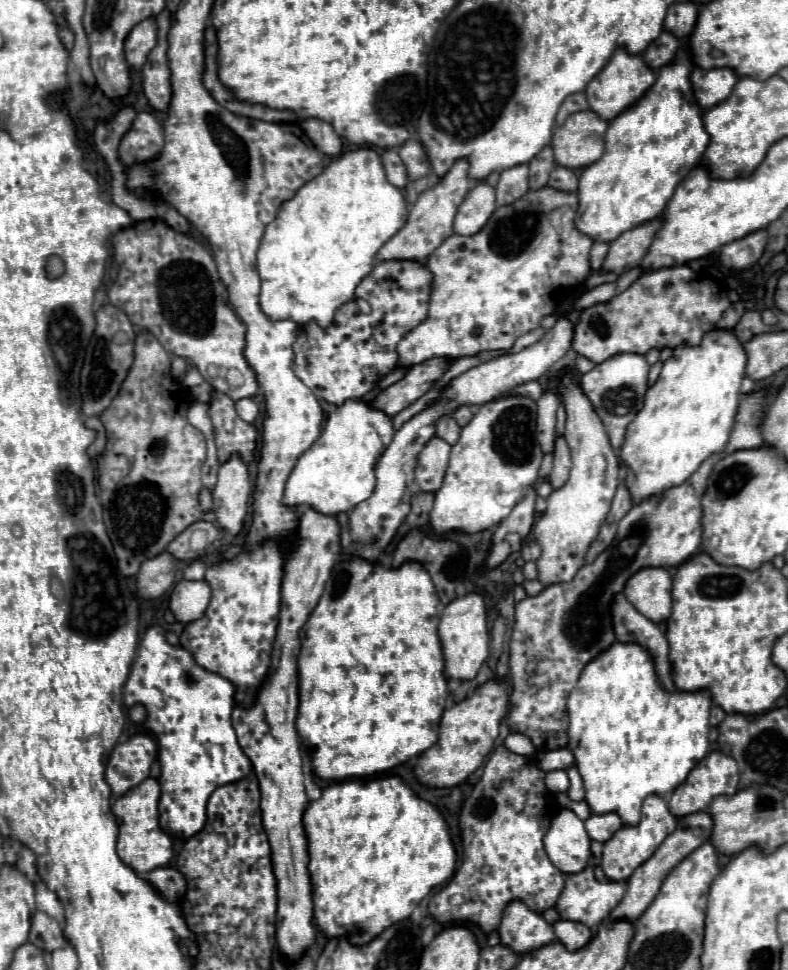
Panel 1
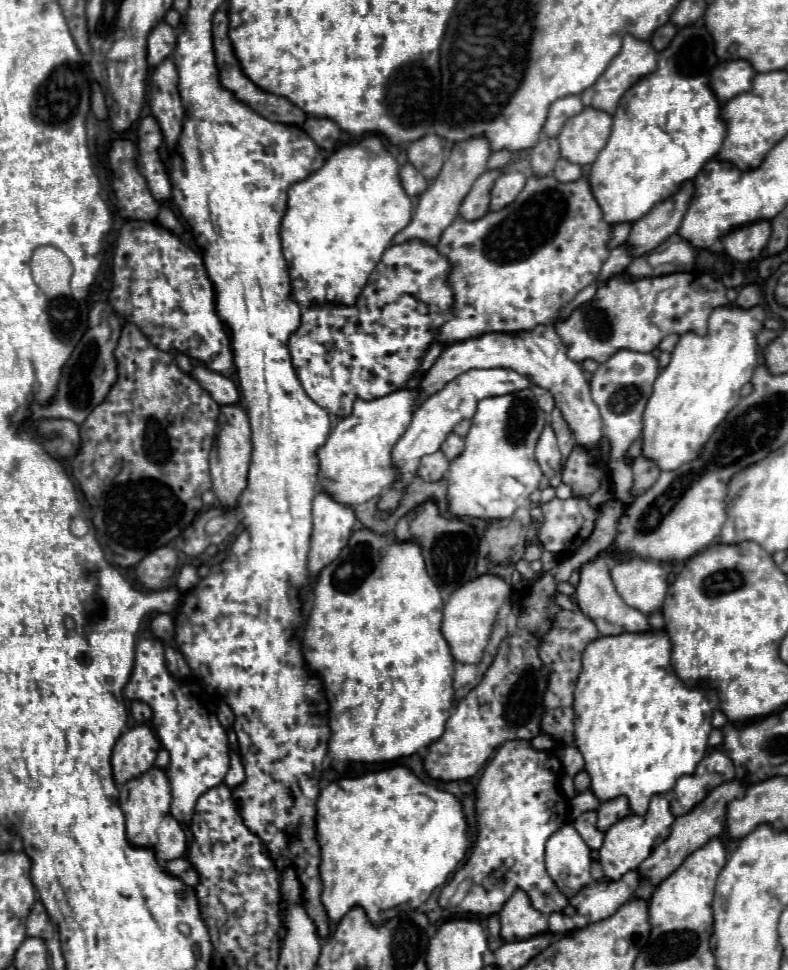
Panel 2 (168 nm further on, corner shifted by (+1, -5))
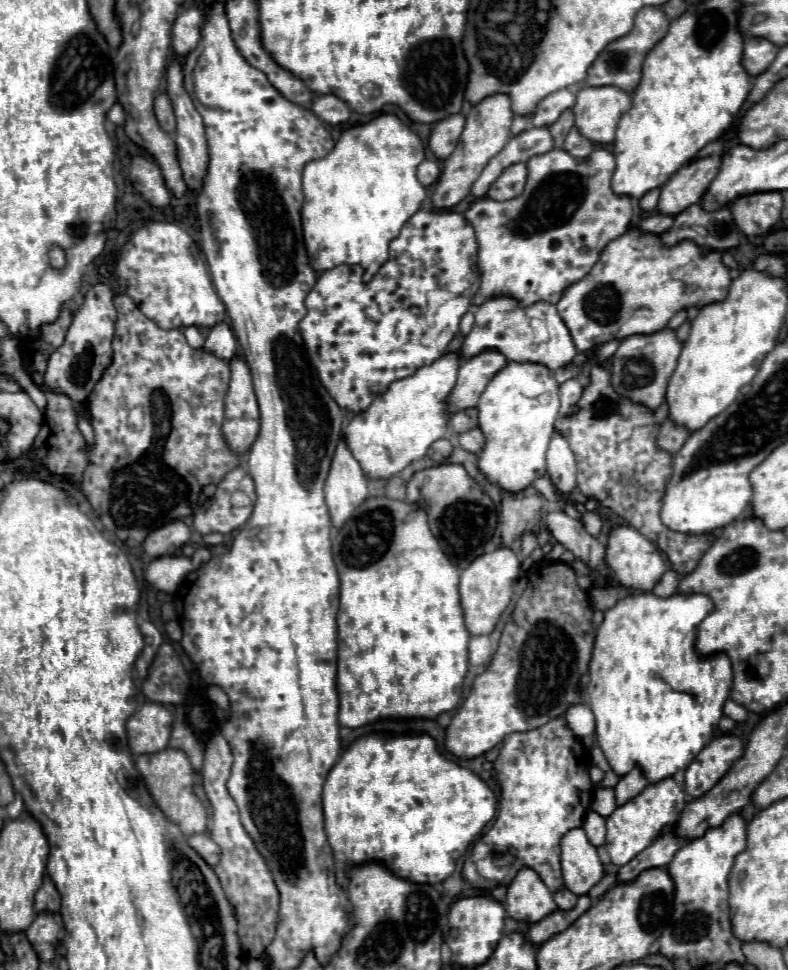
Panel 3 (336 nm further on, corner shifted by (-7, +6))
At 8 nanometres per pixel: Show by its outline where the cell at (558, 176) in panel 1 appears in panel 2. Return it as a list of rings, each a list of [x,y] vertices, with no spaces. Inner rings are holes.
[[[560,158],[552,176],[556,176],[556,180],[560,180],[560,182],[572,182],[582,176],[582,168],[578,164],[570,164],[568,160]]]

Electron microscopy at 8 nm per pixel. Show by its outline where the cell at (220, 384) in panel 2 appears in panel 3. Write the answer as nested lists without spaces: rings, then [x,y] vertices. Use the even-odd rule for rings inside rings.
[[[220,323],[220,325],[214,325],[206,337],[206,343],[204,343],[204,349],[230,361],[236,353],[236,337],[234,333],[230,331],[228,323]]]

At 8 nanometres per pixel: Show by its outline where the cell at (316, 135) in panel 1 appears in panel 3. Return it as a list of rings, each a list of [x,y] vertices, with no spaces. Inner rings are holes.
[[[320,95],[318,99],[314,99],[312,103],[312,111],[326,123],[330,125],[340,125],[346,123],[350,117],[350,109],[348,105],[338,99],[336,95]]]

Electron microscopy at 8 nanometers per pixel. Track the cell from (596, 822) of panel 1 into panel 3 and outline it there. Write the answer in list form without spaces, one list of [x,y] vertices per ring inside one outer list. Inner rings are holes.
[[[634,767],[634,769],[628,771],[626,775],[622,775],[620,781],[618,781],[618,785],[614,787],[614,789],[616,789],[618,805],[622,805],[622,803],[626,803],[628,799],[636,797],[646,785],[648,785],[648,779],[644,777],[644,773],[642,773],[640,767]]]

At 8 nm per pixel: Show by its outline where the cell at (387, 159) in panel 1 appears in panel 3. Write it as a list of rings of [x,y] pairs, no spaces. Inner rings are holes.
[[[424,161],[424,163],[420,163],[420,167],[418,167],[418,181],[424,187],[434,185],[438,175],[440,175],[440,165],[436,161]]]

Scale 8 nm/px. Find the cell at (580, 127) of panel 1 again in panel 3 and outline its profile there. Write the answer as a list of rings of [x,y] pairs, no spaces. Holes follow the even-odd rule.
[[[582,87],[576,93],[576,105],[572,107],[576,127],[584,137],[598,145],[610,145],[616,137],[620,117],[632,107],[632,95],[606,87]]]

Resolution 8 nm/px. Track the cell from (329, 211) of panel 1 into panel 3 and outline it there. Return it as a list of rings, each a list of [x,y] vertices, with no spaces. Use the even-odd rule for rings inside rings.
[[[382,113],[364,125],[346,129],[336,141],[332,153],[310,161],[304,167],[302,229],[310,263],[318,273],[334,269],[342,263],[362,265],[366,269],[364,281],[370,281],[378,273],[384,261],[388,261],[388,243],[400,233],[402,225],[420,209],[422,201],[426,199],[426,189],[416,179],[416,169],[424,157],[422,139],[394,113]]]

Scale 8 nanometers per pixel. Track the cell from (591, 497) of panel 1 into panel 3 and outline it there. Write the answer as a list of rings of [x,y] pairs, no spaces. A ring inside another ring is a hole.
[[[498,295],[484,301],[476,309],[476,323],[472,331],[466,335],[466,341],[460,351],[464,359],[474,357],[484,349],[498,349],[510,361],[532,361],[542,363],[548,369],[558,369],[572,363],[572,359],[578,353],[568,333],[568,327],[564,325],[564,321],[560,321],[556,305],[552,303],[538,301],[530,307],[520,307],[520,303],[514,297]]]

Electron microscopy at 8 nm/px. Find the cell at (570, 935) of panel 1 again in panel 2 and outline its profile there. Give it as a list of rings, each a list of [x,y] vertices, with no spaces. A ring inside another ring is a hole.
[[[554,912],[548,916],[548,924],[550,924],[550,932],[552,934],[570,934],[572,930],[576,930],[576,924],[570,916],[564,916],[560,912]]]

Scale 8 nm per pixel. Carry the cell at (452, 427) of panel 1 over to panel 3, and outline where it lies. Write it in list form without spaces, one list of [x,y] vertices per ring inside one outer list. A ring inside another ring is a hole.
[[[472,429],[472,431],[460,433],[458,435],[458,441],[460,441],[460,447],[462,449],[478,455],[482,451],[482,447],[484,447],[484,433],[480,429]]]

